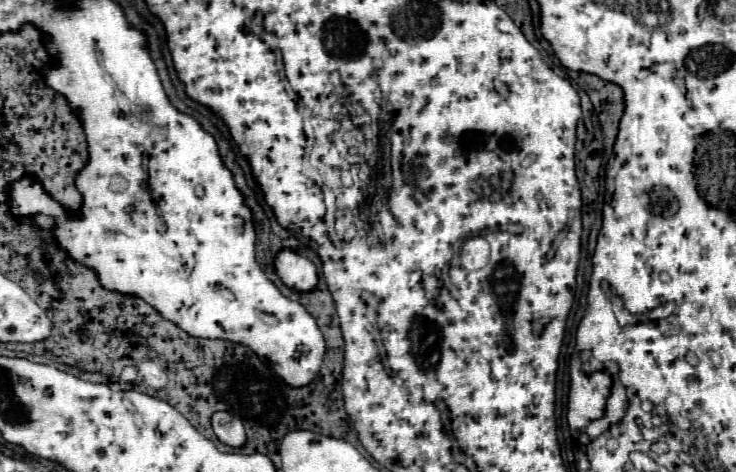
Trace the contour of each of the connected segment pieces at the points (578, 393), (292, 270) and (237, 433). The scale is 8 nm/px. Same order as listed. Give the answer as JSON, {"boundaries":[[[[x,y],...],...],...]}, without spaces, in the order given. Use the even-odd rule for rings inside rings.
{"boundaries":[[[[573,357],[570,363],[570,387],[567,403],[567,421],[572,433],[575,433],[575,429],[583,431],[587,427],[589,419],[603,417],[607,395],[609,395],[609,377],[607,377],[607,373],[597,373],[597,375],[587,377],[587,375],[581,373],[579,357]]],[[[285,249],[275,257],[275,269],[281,281],[291,289],[311,291],[317,285],[315,265],[291,249]]],[[[219,411],[211,417],[213,431],[221,439],[221,443],[231,445],[231,447],[241,447],[245,443],[245,427],[239,417]]]]}

